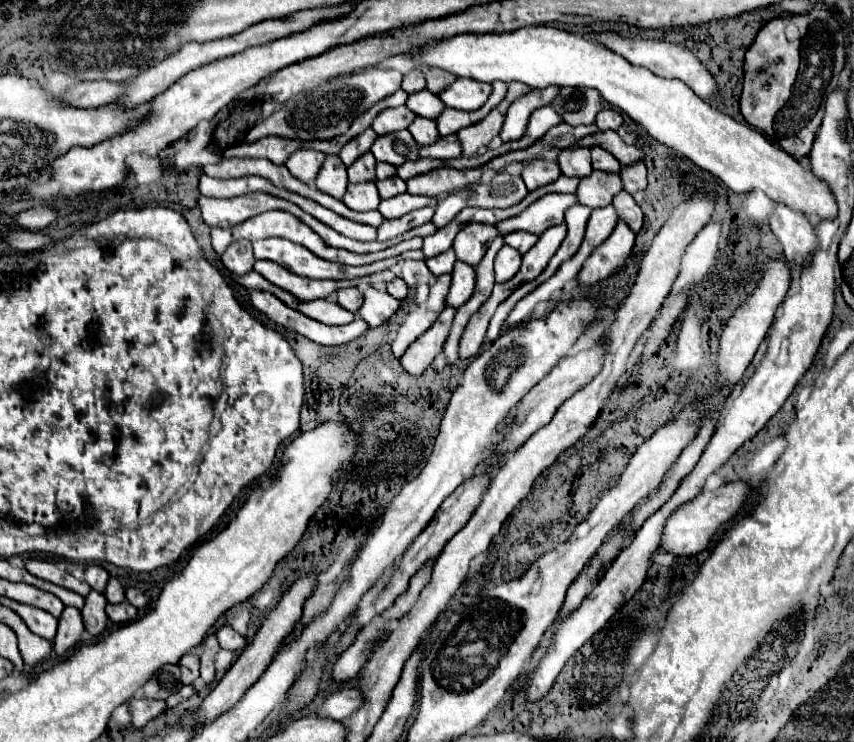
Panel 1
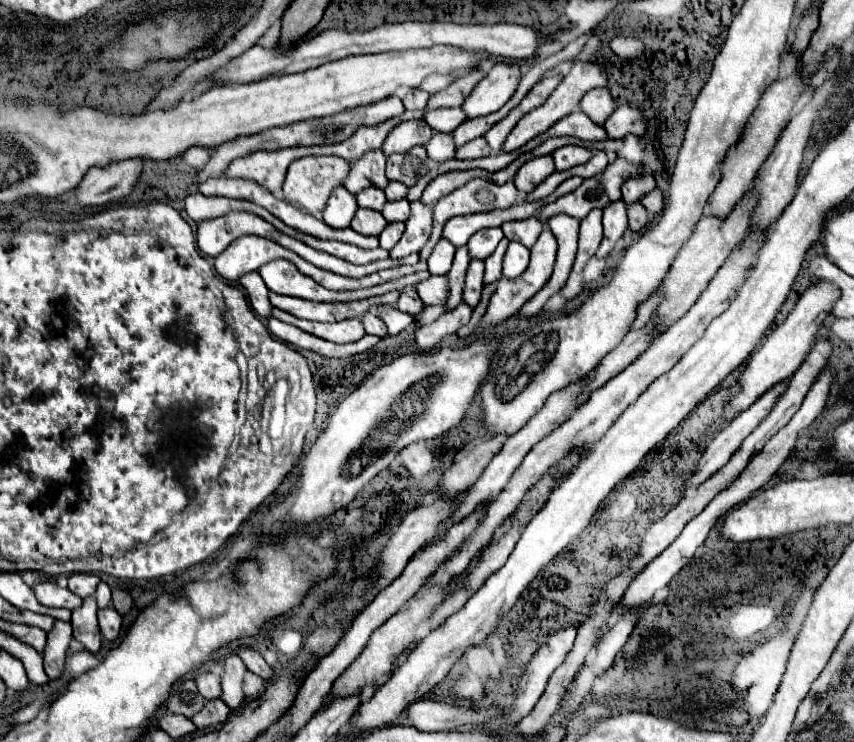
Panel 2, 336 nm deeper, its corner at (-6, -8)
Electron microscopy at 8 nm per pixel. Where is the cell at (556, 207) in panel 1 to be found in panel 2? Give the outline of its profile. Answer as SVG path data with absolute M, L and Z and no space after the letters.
M588 178L582 182L582 186L576 192L570 192L570 194L558 198L556 202L540 208L536 218L542 222L548 222L556 214L568 214L572 218L582 220L584 216L588 216L588 212L592 208L604 208L606 204L608 204L608 198L600 190L598 178Z

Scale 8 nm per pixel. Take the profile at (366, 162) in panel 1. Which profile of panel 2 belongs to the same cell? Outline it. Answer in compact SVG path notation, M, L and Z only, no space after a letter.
M368 186L364 188L362 192L356 194L356 202L360 208L370 208L370 210L382 210L384 202L386 202L386 196L380 188L376 186Z

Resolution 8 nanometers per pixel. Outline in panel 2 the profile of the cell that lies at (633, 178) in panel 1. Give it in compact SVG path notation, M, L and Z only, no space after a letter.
M654 188L654 190L652 190L652 192L648 192L646 196L642 196L640 204L642 204L642 206L648 210L648 212L654 212L654 214L658 214L658 212L662 210L662 206L664 206L662 192L660 192L658 188Z

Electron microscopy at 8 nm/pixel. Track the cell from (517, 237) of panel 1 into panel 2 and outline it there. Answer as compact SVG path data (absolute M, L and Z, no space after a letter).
M532 216L532 218L520 220L520 222L506 222L506 224L502 224L502 230L510 242L520 242L526 248L532 248L542 232L542 222Z

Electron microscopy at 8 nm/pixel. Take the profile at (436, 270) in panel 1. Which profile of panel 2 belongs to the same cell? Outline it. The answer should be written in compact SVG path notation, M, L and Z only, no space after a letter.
M442 238L442 240L434 246L434 250L432 250L430 258L428 258L428 272L430 272L430 274L442 274L442 276L444 276L444 274L450 270L450 266L452 266L454 252L456 252L456 248L454 248L448 240Z

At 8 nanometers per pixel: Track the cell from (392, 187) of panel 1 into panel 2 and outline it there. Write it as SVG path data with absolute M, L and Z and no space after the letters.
M394 200L394 202L386 202L384 210L382 210L384 218L388 222L406 222L410 216L410 202L404 200Z

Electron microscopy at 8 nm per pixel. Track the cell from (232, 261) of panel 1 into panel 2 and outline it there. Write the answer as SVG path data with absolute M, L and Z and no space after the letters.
M250 272L248 276L242 276L238 282L248 292L248 298L250 298L250 304L252 304L254 312L268 318L270 310L272 310L272 304L268 300L268 288L266 288L262 276L258 272Z

